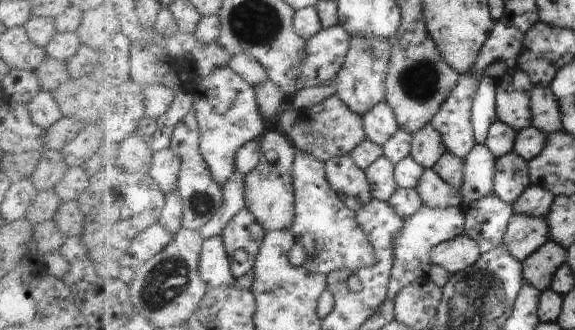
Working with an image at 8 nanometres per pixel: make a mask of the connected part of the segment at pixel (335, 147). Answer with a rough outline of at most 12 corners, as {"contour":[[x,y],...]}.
{"contour":[[338,94],[286,136],[324,164],[368,139],[365,120]]}

